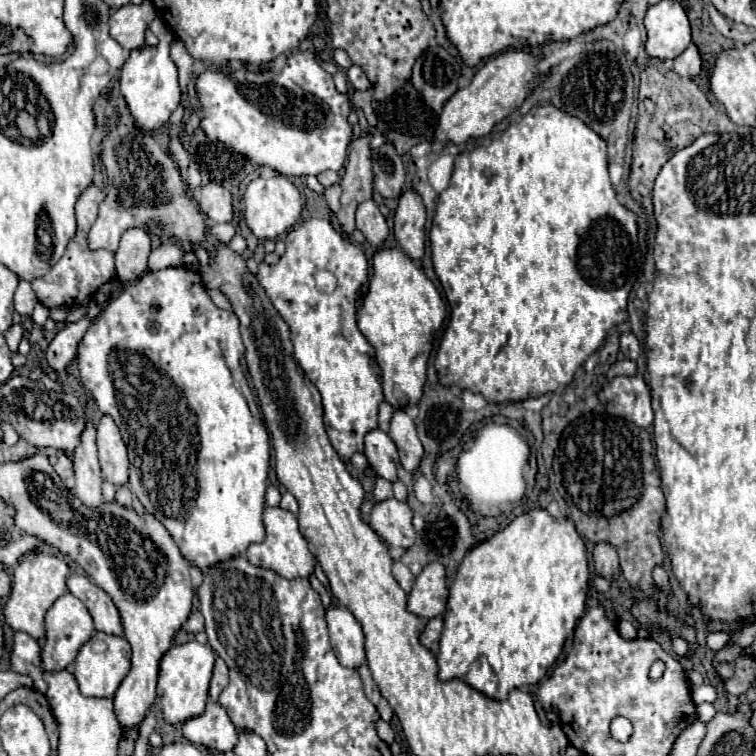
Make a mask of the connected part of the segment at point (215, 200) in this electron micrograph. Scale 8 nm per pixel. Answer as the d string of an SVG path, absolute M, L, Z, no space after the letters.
M207 184L197 192L199 208L213 222L231 222L233 220L233 198L227 188L221 184Z

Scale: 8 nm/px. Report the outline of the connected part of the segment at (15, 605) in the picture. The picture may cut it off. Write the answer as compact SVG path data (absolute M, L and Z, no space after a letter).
M35 550L23 556L13 572L13 590L5 602L5 620L13 630L27 632L29 636L43 640L45 638L45 614L53 606L53 602L67 592L67 576L69 566L63 556L53 552Z

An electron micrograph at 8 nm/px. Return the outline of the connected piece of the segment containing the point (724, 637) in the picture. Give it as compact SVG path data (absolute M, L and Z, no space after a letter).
M731 630L711 632L711 634L707 636L707 648L713 650L713 652L717 652L717 650L721 650L723 646L727 646L727 644L731 642L731 638L733 638L733 632L731 632Z

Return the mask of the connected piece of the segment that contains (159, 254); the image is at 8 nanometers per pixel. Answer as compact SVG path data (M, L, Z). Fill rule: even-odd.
M173 242L157 246L149 256L149 270L161 270L169 266L177 266L179 262L179 246Z

